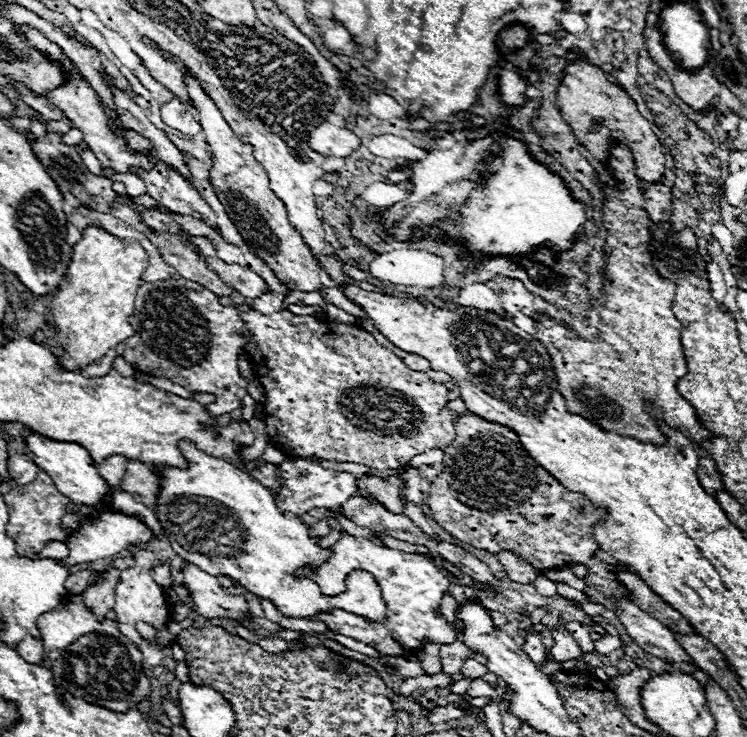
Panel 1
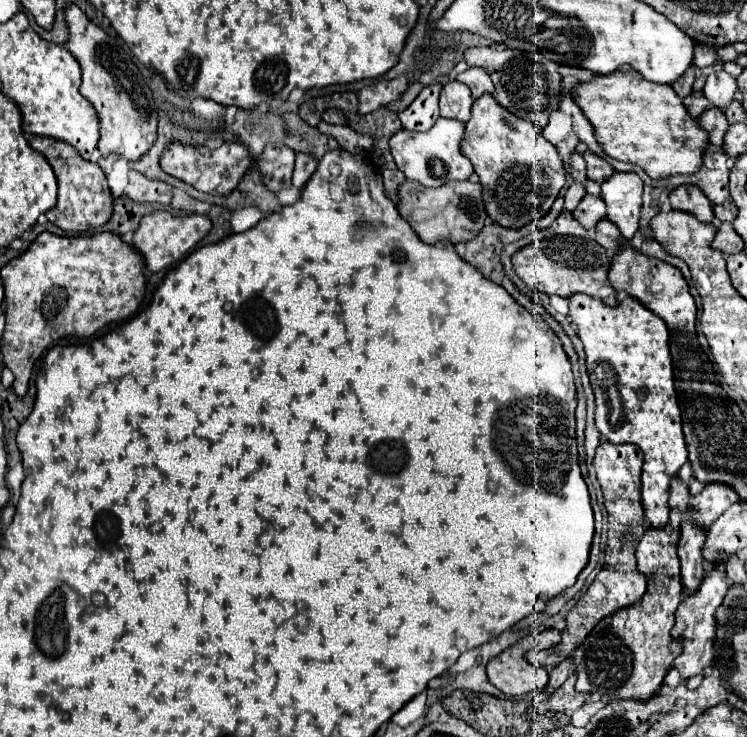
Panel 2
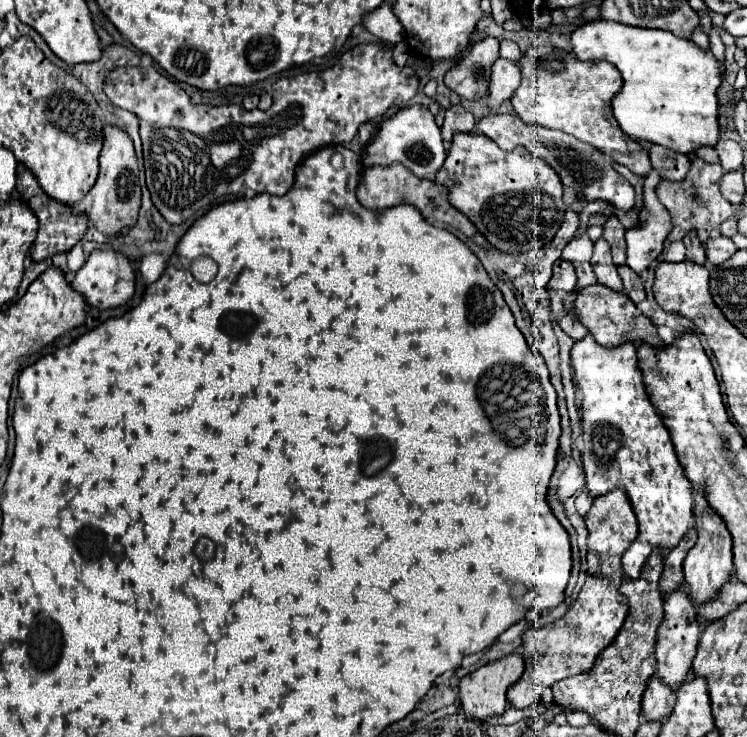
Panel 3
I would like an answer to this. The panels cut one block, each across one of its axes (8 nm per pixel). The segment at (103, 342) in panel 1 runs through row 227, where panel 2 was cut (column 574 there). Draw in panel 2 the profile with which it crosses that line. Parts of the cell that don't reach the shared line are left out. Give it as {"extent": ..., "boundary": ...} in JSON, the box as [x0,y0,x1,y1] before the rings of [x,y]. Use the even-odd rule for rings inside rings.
{"extent":[572,66,708,178],"boundary":[[[624,66],[612,74],[594,76],[594,80],[582,82],[572,92],[608,156],[638,164],[650,178],[700,170],[708,132],[690,116],[672,86],[650,82],[632,66]]]}

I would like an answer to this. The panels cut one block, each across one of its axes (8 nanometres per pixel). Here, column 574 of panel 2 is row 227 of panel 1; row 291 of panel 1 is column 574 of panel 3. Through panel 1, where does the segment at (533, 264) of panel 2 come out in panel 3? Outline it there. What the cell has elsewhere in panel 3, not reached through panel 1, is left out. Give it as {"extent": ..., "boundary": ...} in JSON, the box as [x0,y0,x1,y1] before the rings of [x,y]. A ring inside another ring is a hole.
{"extent":[572,284,662,348],"boundary":[[[594,284],[594,286],[586,286],[586,288],[578,290],[574,306],[572,306],[572,314],[602,346],[612,348],[622,342],[634,342],[636,346],[642,342],[652,344],[652,346],[662,346],[662,340],[660,340],[652,320],[648,316],[644,316],[624,292],[616,292],[608,286]]]}

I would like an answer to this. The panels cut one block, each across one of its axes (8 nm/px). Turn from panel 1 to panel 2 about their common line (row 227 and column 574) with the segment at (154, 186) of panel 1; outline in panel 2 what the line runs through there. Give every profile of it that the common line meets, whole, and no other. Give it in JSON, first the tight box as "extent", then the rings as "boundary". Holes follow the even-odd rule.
{"extent":[572,194,606,230],"boundary":[[[586,194],[572,214],[586,230],[590,230],[590,228],[596,226],[598,220],[606,218],[606,208],[604,208],[604,202],[600,198],[596,198],[592,194]]]}

